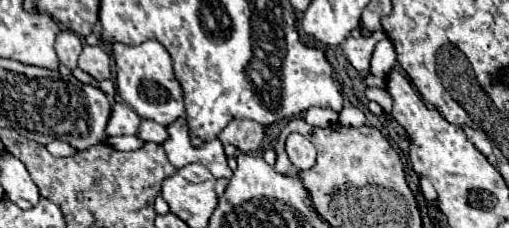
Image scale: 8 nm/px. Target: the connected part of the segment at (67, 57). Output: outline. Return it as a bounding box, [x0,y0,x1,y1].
[55,31,83,69]

